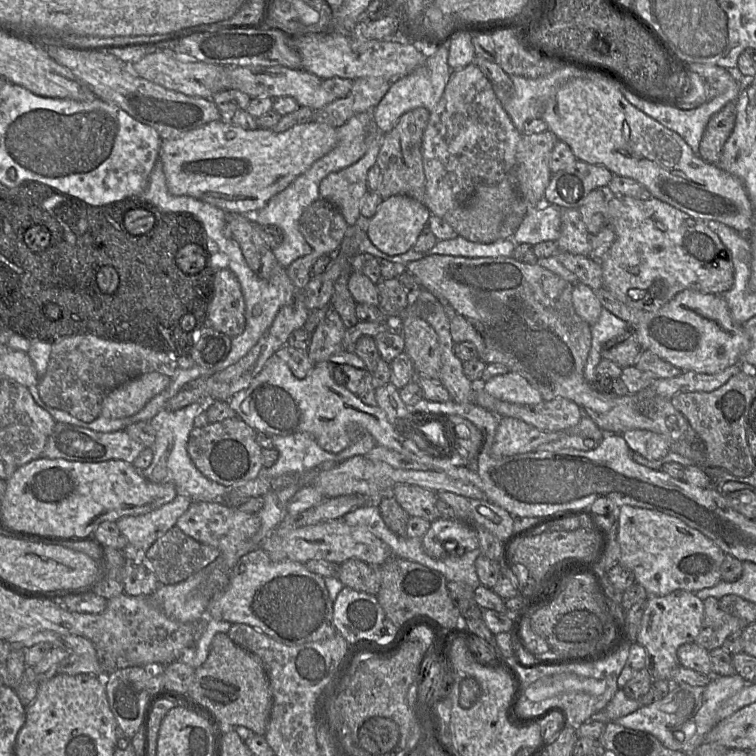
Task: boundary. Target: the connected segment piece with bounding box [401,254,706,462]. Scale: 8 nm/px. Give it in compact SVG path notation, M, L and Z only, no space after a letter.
M425 254L423 258L409 262L405 268L401 269L408 271L418 278L422 289L426 289L432 293L443 305L450 321L450 333L454 343L461 343L465 341L473 343L477 349L478 357L486 364L500 363L506 366L509 371L520 374L529 382L531 386L539 391L544 401L550 401L554 398L563 397L575 402L584 411L584 413L605 432L623 434L629 430L648 430L662 436L666 441L670 452L679 454L685 458L693 460L694 462L703 462L704 457L706 456L705 443L694 431L683 414L681 414L672 405L670 399L658 395L650 387L636 392L635 394L625 394L620 397L606 397L601 392L595 390L592 385L586 381L584 377L584 367L591 349L591 325L584 321L574 309L572 302L572 291L574 285L572 283L566 281L562 277L554 274L537 263L527 264L520 262L513 257L504 256L469 258L463 256Z

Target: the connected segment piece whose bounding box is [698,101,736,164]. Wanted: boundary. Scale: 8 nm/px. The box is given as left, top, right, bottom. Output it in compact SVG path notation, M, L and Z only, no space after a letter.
M728 102L721 110L713 114L703 132L698 155L706 162L717 164L722 148L731 134L736 118L736 103Z

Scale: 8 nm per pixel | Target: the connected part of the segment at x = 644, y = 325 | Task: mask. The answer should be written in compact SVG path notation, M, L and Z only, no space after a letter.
M693 289L683 290L670 302L653 312L645 312L642 319L632 326L636 332L642 350L649 350L680 368L683 372L716 374L724 369L741 364L741 360L750 348L750 339L743 325L737 324L730 313L723 295L706 294Z

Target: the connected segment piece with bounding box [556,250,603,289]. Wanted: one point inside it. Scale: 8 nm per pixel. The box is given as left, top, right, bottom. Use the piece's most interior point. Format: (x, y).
(589, 272)

